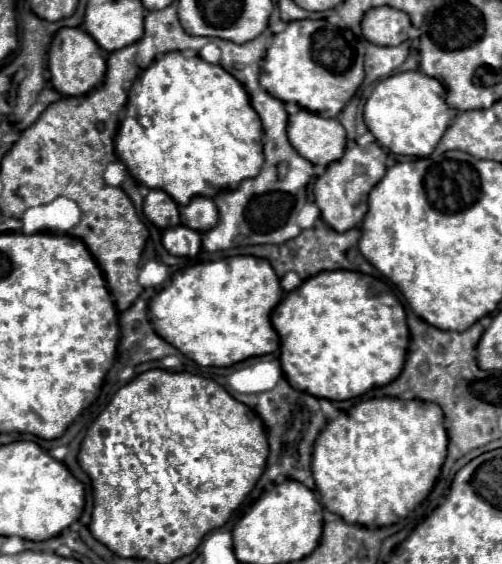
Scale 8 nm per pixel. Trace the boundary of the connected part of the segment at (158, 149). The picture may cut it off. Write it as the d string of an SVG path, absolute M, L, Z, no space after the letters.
M180 51L158 57L134 81L128 93L126 115L114 143L118 159L122 159L136 181L150 189L168 191L168 195L180 205L196 195L213 198L218 189L234 189L240 181L256 177L264 163L262 123L252 109L244 87L220 65L206 63L198 55Z

